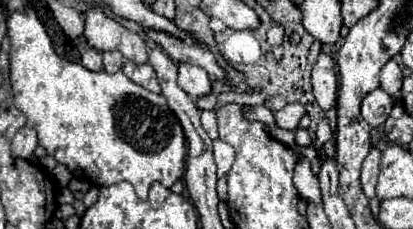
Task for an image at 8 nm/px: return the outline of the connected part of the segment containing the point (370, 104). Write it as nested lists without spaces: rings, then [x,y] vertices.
[[[378,88],[364,98],[362,116],[370,126],[380,126],[386,122],[392,106],[394,106],[394,100],[382,88]]]

